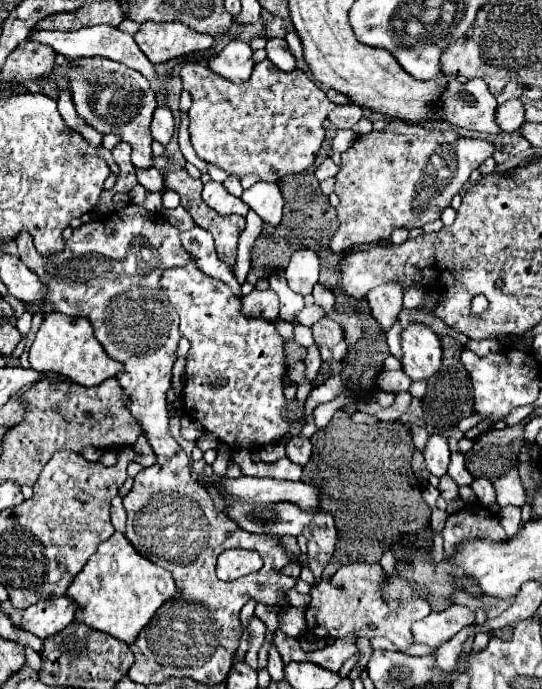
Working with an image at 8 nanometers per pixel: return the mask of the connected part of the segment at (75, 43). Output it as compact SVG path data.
M94 25L94 27L78 29L78 31L36 31L32 41L46 43L56 53L60 53L64 57L70 57L70 59L76 59L76 57L108 57L112 61L120 61L120 63L128 65L130 69L140 71L150 81L158 81L160 79L156 67L140 51L140 47L136 45L134 37L128 35L128 33L122 33L118 27L112 27L112 25Z

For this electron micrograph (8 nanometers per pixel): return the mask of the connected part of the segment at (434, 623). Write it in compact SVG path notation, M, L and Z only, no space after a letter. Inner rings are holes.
M450 605L444 611L432 611L428 617L412 625L414 641L438 649L450 641L462 627L474 623L474 613L464 605Z

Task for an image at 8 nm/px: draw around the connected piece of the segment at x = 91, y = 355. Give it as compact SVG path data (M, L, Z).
M48 313L44 317L44 321L42 321L38 333L36 333L36 339L34 339L32 347L30 347L30 367L36 369L36 371L44 371L44 373L50 373L50 371L62 373L62 375L70 377L74 383L84 385L84 387L100 385L104 379L116 377L122 371L122 365L104 353L104 347L94 337L94 331L92 331L90 323L88 323L88 319L84 319L84 317L70 319L70 315L64 315L64 313Z

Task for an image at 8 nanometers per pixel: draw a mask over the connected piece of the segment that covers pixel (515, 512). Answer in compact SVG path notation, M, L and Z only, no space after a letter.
M508 505L508 507L502 507L500 513L498 513L498 519L504 527L504 531L508 533L508 537L512 537L518 527L520 527L520 521L522 521L522 507L516 507L516 505Z

